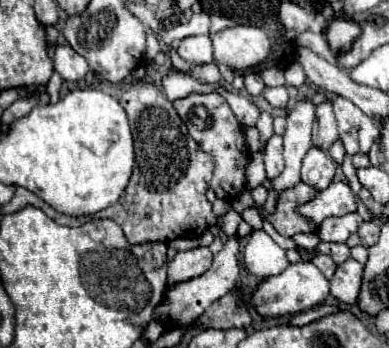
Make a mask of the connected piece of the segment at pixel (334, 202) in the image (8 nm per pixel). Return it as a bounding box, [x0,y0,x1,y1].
[298,181,356,225]

